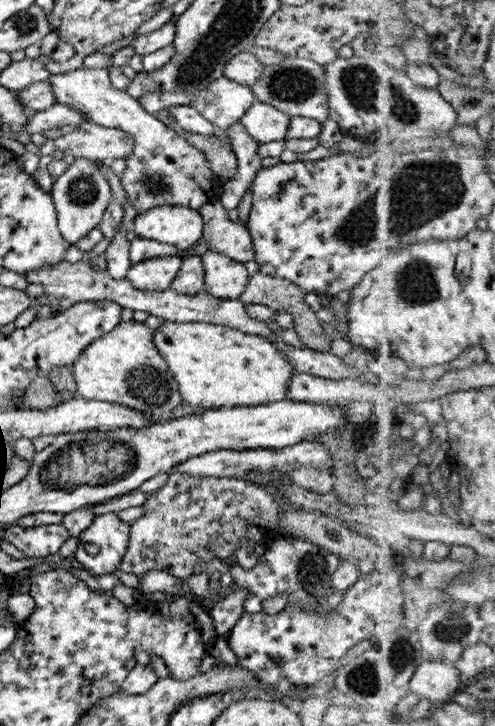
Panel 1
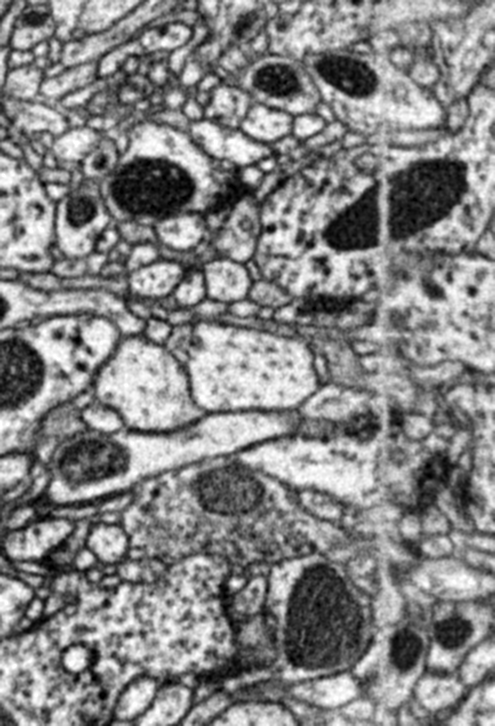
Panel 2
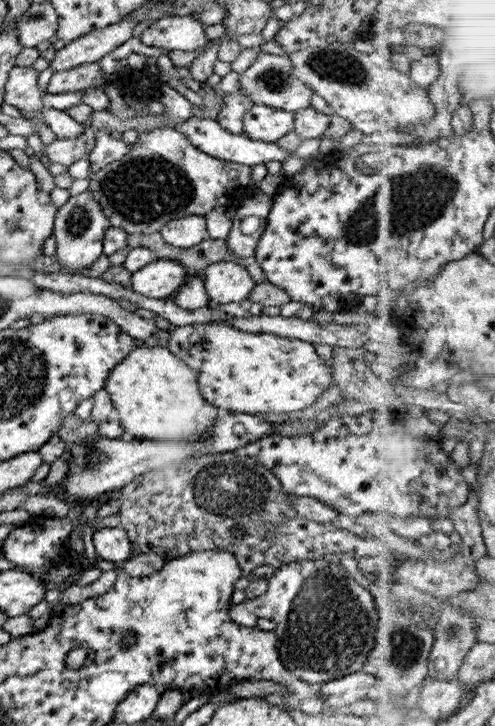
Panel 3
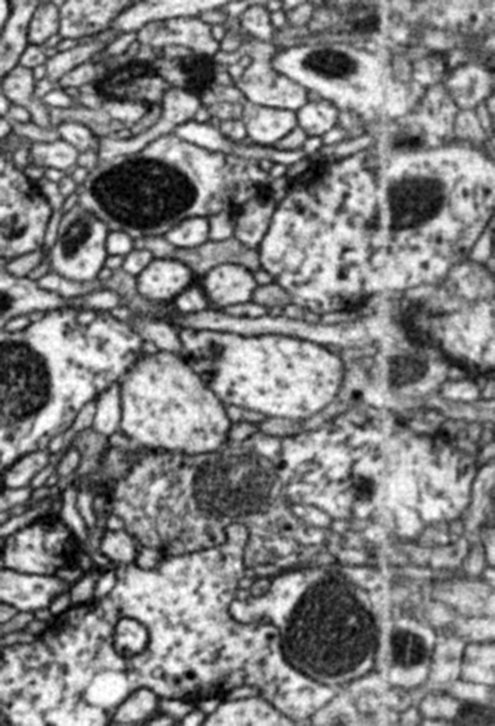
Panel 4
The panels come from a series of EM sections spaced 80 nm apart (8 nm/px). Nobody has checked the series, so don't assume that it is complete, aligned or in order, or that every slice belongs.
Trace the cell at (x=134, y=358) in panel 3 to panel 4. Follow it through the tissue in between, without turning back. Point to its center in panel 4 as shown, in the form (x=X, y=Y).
(x=164, y=406)

